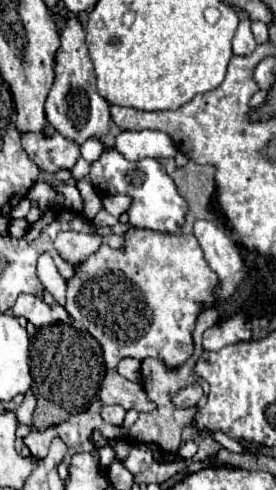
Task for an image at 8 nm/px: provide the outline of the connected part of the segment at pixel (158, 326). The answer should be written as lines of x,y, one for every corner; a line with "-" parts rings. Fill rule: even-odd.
130,227
124,233
124,245
120,249
102,245
94,255
90,255
76,267
74,277
68,279
66,285
68,295
64,309
76,325
92,333
94,339
98,339
104,351
104,361
110,369
116,369
118,361
124,357
156,357
162,359
168,369
178,369
194,353
192,331
198,315
208,307
216,307
214,289
218,285
218,277
204,259
204,253
194,235
170,235
156,233
152,229

